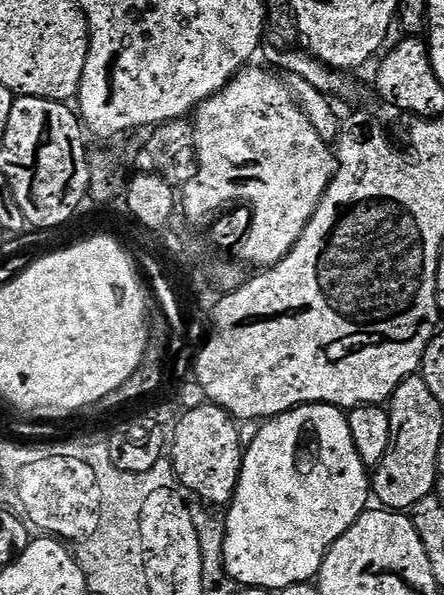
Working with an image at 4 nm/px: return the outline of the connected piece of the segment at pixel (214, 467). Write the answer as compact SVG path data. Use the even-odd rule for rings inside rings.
M209 402L196 406L196 410L185 410L177 423L173 425L174 441L168 444L168 459L174 465L174 474L177 483L182 483L194 496L199 496L206 504L229 505L230 499L240 478L242 469L242 453L244 451L244 439L238 433L239 421L229 416L218 404Z

